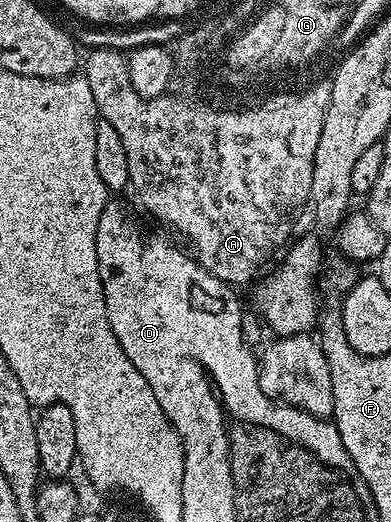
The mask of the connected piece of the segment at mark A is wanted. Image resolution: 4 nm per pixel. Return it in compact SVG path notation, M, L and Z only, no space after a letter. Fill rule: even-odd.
M90 49L84 55L84 74L100 118L116 129L124 144L124 153L128 153L132 191L138 194L143 209L152 218L179 231L194 246L194 258L208 273L231 285L257 280L258 270L291 242L294 214L311 198L316 147L320 145L320 133L330 104L329 82L318 83L311 91L302 91L299 95L278 95L271 107L263 105L246 115L202 114L189 111L181 104L156 103L140 97L140 93L132 89L126 60L121 50Z

